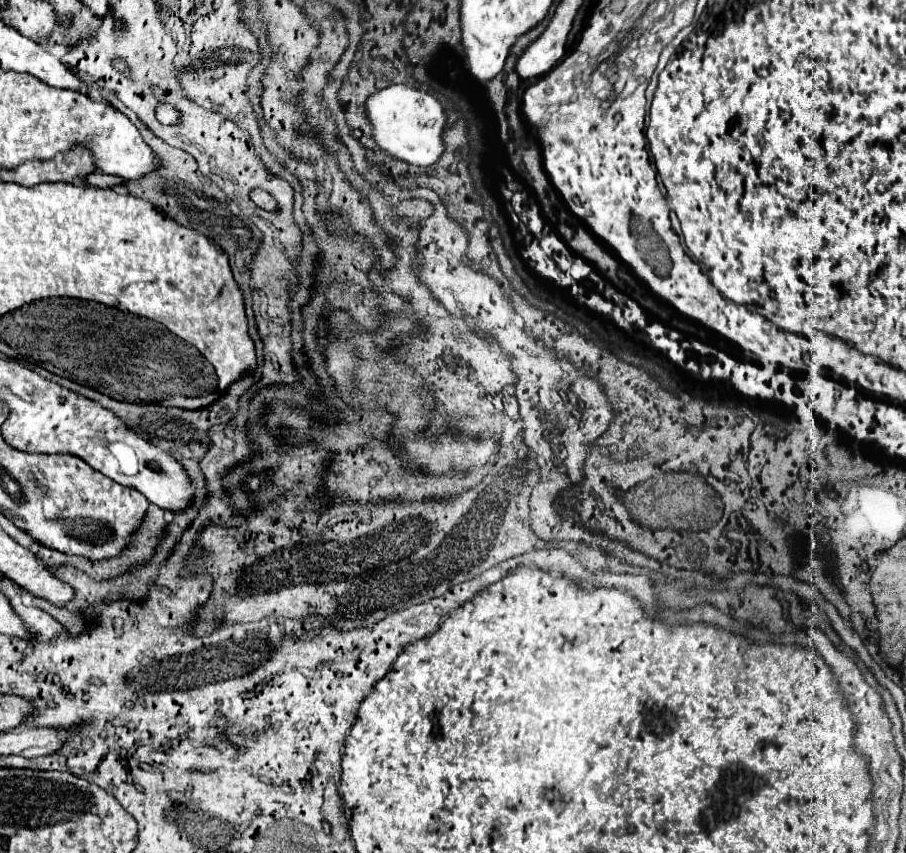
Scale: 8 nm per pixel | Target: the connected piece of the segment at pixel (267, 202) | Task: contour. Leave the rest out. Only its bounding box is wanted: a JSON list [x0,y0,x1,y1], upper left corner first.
[250,189,278,213]

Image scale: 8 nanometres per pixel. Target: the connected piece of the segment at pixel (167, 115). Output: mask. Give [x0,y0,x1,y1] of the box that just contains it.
[156,105,180,125]

